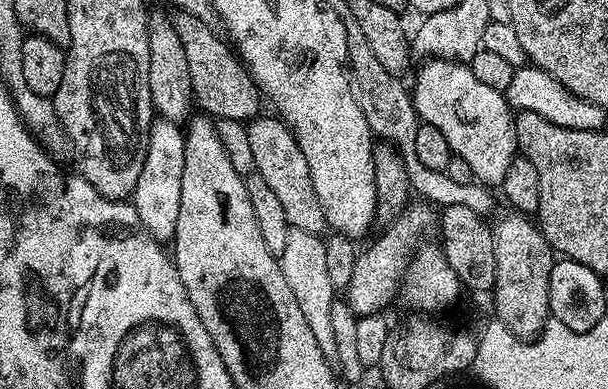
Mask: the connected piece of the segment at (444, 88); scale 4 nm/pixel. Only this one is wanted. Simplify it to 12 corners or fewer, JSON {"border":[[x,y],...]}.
{"border":[[427,58],[412,83],[482,185],[519,154],[515,112],[469,65]]}

